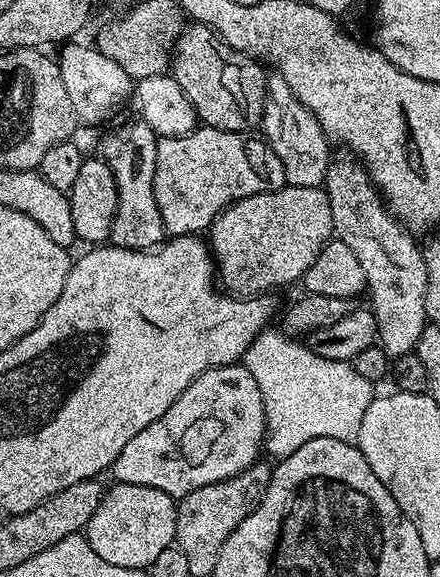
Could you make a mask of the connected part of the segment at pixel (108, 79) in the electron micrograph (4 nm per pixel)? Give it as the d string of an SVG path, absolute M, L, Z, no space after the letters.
M73 40L66 43L58 57L59 71L65 85L65 92L72 101L74 114L80 123L101 124L113 117L134 91L134 81L115 60L110 60L98 47L79 44Z

